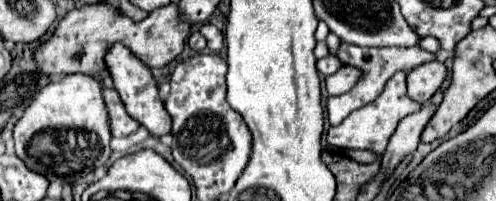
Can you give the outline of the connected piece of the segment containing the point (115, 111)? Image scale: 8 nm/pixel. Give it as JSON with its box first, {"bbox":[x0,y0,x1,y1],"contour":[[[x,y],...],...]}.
{"bbox":[103,86,139,136],"contour":[[[103,86],[103,98],[109,112],[109,128],[113,136],[127,136],[139,128],[139,124],[135,124],[135,120],[131,120],[131,116],[125,112],[125,106],[115,88]]]}

